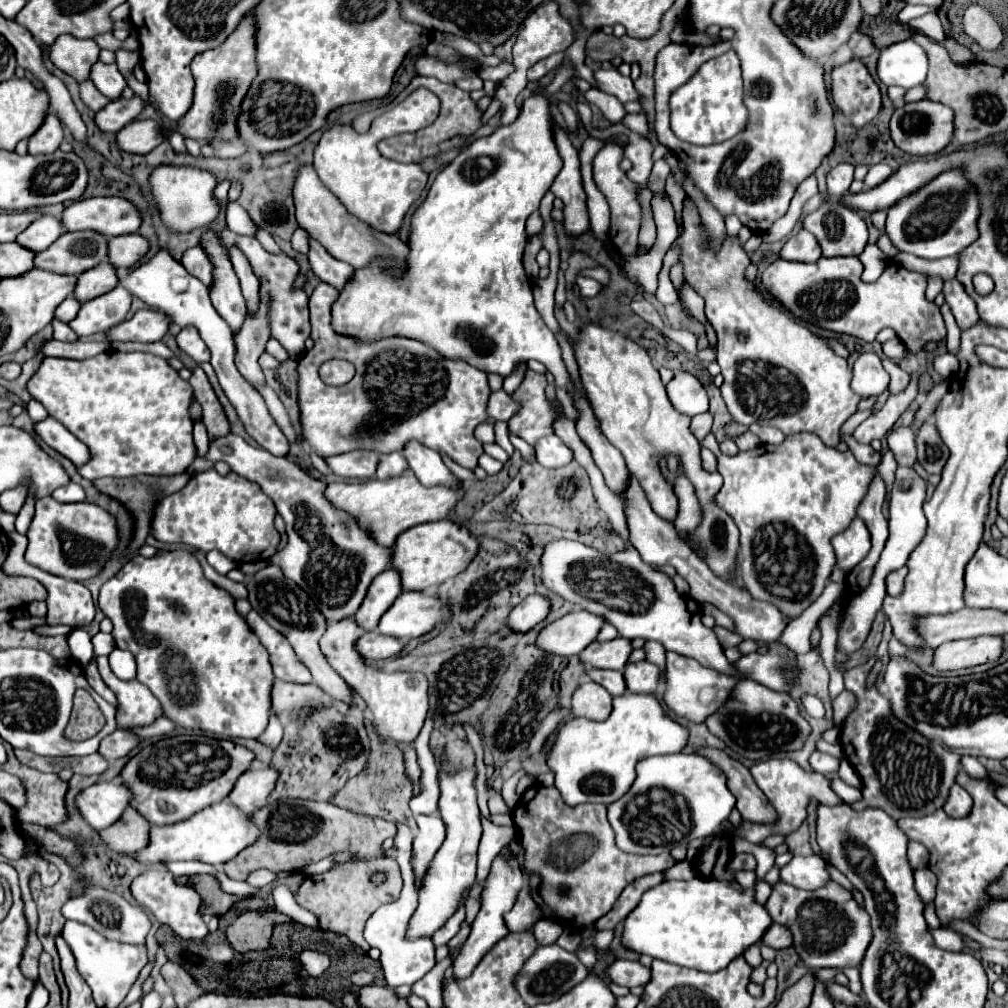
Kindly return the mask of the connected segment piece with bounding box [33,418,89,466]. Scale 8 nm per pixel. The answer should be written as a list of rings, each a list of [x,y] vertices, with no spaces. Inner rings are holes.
[[[45,418],[41,422],[35,422],[33,430],[49,448],[53,448],[61,456],[69,458],[75,466],[81,466],[83,462],[87,462],[89,450],[65,426],[61,426],[61,422],[57,422],[53,418]]]

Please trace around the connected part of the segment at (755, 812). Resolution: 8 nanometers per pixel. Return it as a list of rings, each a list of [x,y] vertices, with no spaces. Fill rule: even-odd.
[[[703,748],[701,754],[715,762],[727,774],[727,786],[737,798],[737,810],[741,812],[743,820],[755,824],[777,822],[775,808],[769,804],[767,796],[757,788],[751,772],[741,762],[729,758],[725,752],[715,748]]]

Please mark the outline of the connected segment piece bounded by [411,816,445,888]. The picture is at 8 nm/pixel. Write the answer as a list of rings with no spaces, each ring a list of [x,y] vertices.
[[[433,816],[417,818],[417,826],[419,826],[419,832],[413,838],[411,864],[413,864],[415,882],[417,882],[417,888],[419,888],[419,882],[423,882],[435,852],[439,850],[439,846],[445,840],[445,826],[443,826],[441,818],[433,818]]]

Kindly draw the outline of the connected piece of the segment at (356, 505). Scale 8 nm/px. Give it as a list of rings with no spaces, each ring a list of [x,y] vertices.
[[[405,470],[401,476],[389,480],[367,480],[367,482],[351,482],[351,484],[329,484],[327,500],[355,516],[359,516],[361,526],[371,530],[379,538],[381,546],[393,546],[397,536],[415,524],[423,524],[429,520],[443,520],[457,504],[457,488],[451,486],[423,486],[411,470]]]

